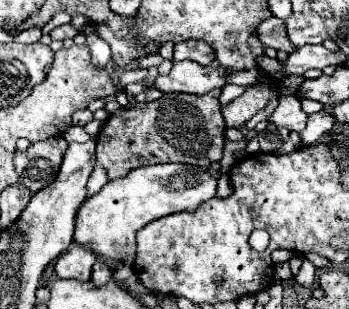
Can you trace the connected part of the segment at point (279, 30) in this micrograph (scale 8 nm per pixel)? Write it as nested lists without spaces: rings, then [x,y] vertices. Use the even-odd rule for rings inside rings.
[[[270,16],[264,22],[260,22],[260,26],[256,28],[256,34],[264,46],[272,46],[282,52],[294,50],[294,46],[288,42],[288,34],[284,30],[284,20],[280,20],[276,16]]]

